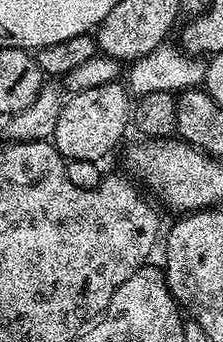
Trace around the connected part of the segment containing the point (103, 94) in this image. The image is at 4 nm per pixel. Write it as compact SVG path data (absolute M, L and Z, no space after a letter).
M115 82L108 86L96 86L92 90L73 93L63 103L59 112L59 121L56 122L55 132L52 137L52 143L58 149L61 156L67 160L93 160L101 161L101 156L106 156L122 140L122 135L132 124L132 96L128 91L127 85L122 82Z

